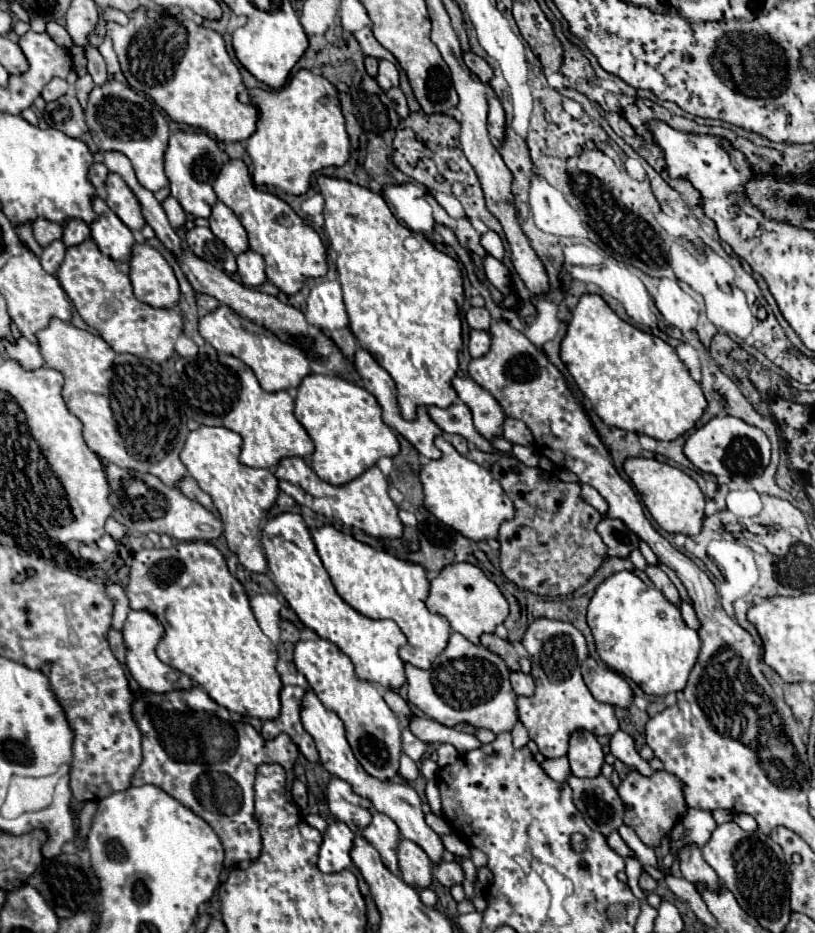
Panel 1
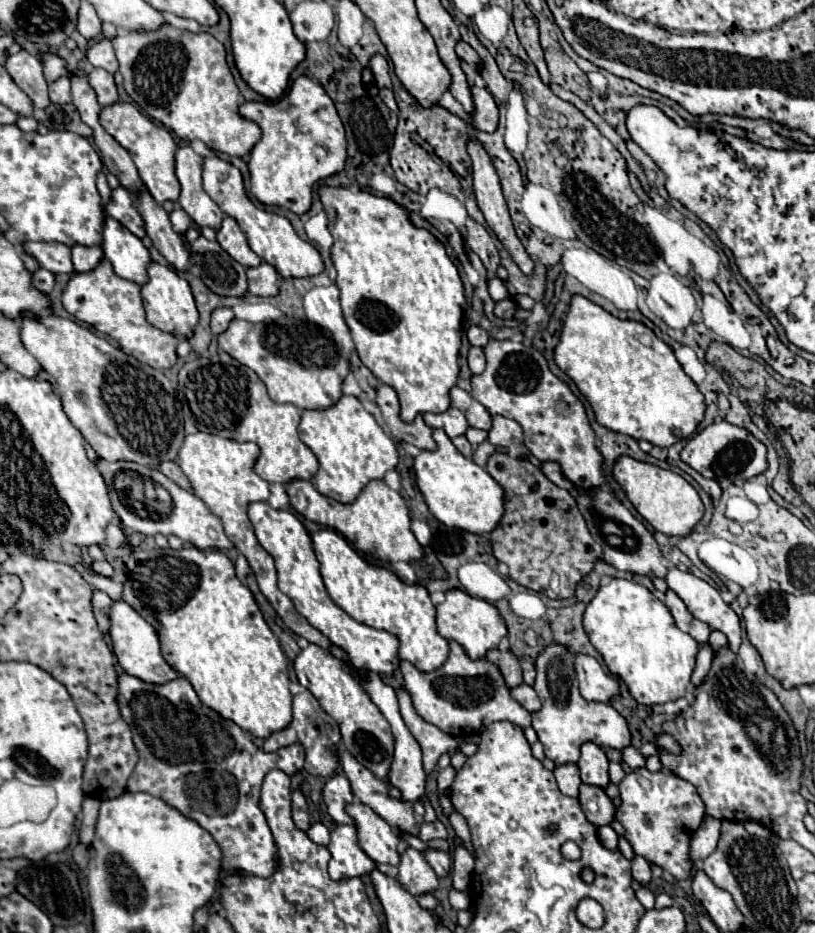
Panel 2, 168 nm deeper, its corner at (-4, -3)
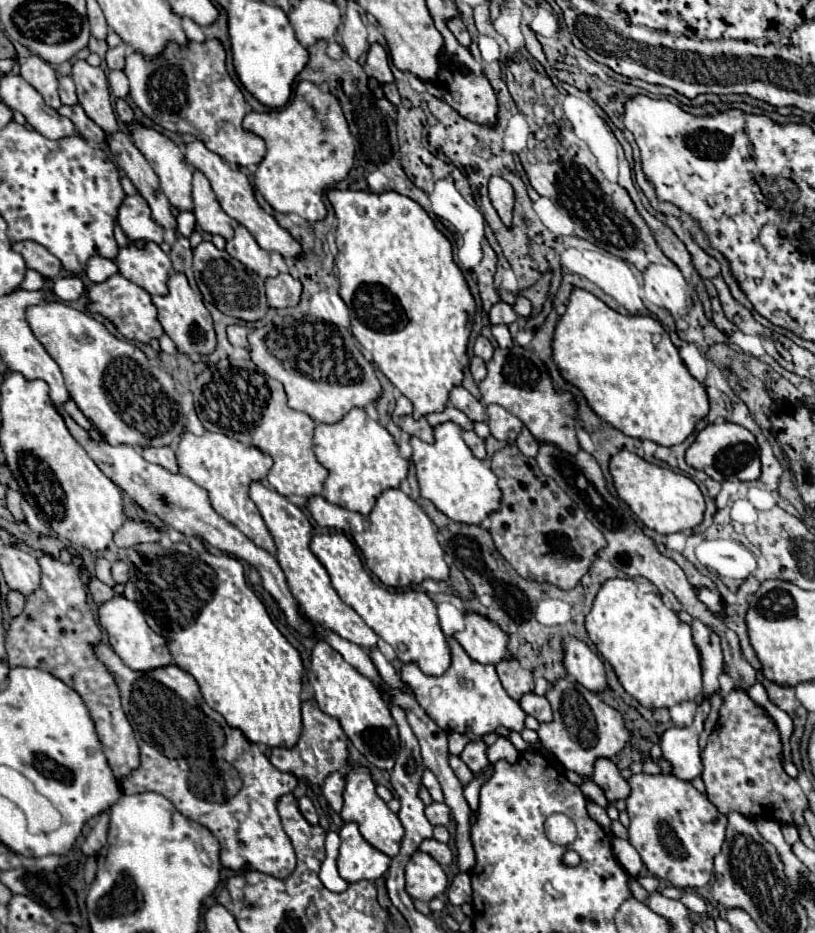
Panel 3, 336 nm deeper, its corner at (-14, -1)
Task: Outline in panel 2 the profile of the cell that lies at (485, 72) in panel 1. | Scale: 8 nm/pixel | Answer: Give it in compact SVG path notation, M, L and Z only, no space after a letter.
M459 40L459 42L457 42L455 52L457 52L457 56L459 56L461 60L465 60L465 62L467 62L467 64L471 64L471 66L479 66L479 64L481 64L481 60L479 60L477 52L475 52L467 42L463 42L463 40Z

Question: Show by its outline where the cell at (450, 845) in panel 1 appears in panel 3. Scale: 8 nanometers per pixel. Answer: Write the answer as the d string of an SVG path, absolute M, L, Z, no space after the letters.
M429 804L425 808L425 816L431 822L431 826L449 826L451 824L451 810L447 804Z

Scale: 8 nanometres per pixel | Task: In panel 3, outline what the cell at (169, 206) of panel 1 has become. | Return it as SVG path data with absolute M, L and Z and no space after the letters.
M179 212L179 216L177 216L177 232L181 234L181 236L191 236L191 232L195 230L195 216L193 216L193 212Z

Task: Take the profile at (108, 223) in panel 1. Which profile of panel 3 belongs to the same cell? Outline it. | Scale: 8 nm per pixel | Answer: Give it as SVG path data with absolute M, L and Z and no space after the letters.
M129 242L129 246L119 248L119 254L117 254L115 262L117 262L117 266L119 266L119 272L121 272L127 280L131 280L131 282L135 282L137 286L145 288L149 294L167 294L167 278L169 278L169 274L173 272L173 268L171 268L169 256L167 256L155 242L145 242L143 248L139 248L137 244Z

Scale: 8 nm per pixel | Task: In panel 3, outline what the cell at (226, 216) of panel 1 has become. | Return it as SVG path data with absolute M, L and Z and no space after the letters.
M237 226L235 228L235 236L231 240L227 240L227 248L225 248L233 258L237 258L239 262L243 262L249 270L255 270L261 278L269 278L279 274L277 268L271 264L269 252L265 252L255 238L249 234L249 230L245 226Z

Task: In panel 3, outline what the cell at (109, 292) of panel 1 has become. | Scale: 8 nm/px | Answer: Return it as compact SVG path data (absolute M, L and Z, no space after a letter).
M119 272L113 274L111 278L107 278L105 282L93 284L87 290L87 308L89 308L89 312L101 314L103 318L111 320L115 324L115 328L127 340L137 340L137 342L149 344L153 338L161 338L163 328L157 320L157 308L151 302L151 294L145 288L141 288L141 286L133 284L131 280L123 278Z

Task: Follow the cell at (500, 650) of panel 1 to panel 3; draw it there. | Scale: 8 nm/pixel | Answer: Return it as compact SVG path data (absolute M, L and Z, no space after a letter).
M503 658L499 664L495 664L497 674L501 678L503 688L507 694L515 700L519 700L523 694L533 690L533 672L523 668L519 660L515 658Z

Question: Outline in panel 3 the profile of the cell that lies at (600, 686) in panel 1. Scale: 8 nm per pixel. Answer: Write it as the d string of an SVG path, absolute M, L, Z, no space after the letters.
M569 638L563 644L563 650L565 650L563 662L565 662L565 670L569 676L573 676L577 682L581 682L587 690L595 694L609 688L605 664L595 652L591 652L591 648L585 642L577 638Z

